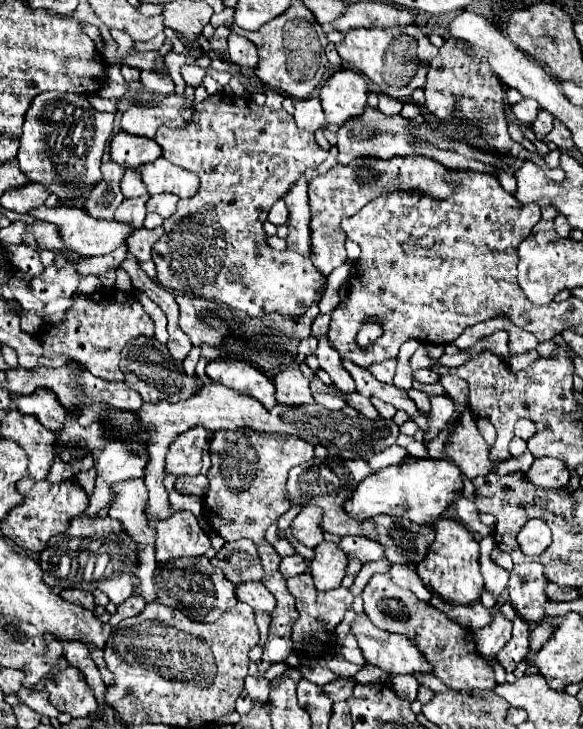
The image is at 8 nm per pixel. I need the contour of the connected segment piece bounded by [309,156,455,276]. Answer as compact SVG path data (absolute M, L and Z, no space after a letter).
M395 156L391 160L379 158L357 158L349 166L337 164L327 174L317 176L309 182L309 208L311 208L311 230L313 230L313 266L321 274L329 274L335 266L345 262L345 232L341 228L343 216L357 214L367 202L379 194L393 190L421 190L437 198L447 198L453 194L453 186L445 182L449 170L435 160L423 156Z

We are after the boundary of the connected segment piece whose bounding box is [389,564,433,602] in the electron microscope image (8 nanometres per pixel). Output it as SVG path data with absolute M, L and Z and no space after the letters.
M393 564L393 566L389 566L389 574L391 574L391 578L393 578L393 582L395 582L397 586L413 590L413 592L417 594L417 598L421 598L421 600L427 602L427 600L433 596L429 590L425 590L425 586L421 584L421 578L417 576L417 572L415 572L413 566Z

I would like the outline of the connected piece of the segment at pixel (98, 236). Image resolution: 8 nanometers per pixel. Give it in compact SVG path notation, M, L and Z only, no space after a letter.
M39 206L37 210L31 210L29 216L37 218L41 222L55 224L59 234L61 234L61 240L65 242L65 246L69 250L73 250L73 252L79 252L81 256L103 256L103 254L109 254L121 242L125 242L127 236L133 232L133 228L127 226L127 224L119 224L115 220L97 220L97 218L91 218L89 214L85 214L79 208L65 208L65 206L47 208L47 206Z

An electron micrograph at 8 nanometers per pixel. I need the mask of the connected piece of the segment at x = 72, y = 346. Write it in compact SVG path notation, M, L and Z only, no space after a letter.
M103 288L93 294L79 294L75 304L65 312L65 320L53 328L53 336L59 336L69 354L93 376L99 376L107 382L119 382L123 380L119 360L125 344L137 336L153 338L155 332L151 316L143 310L133 294L117 288Z

